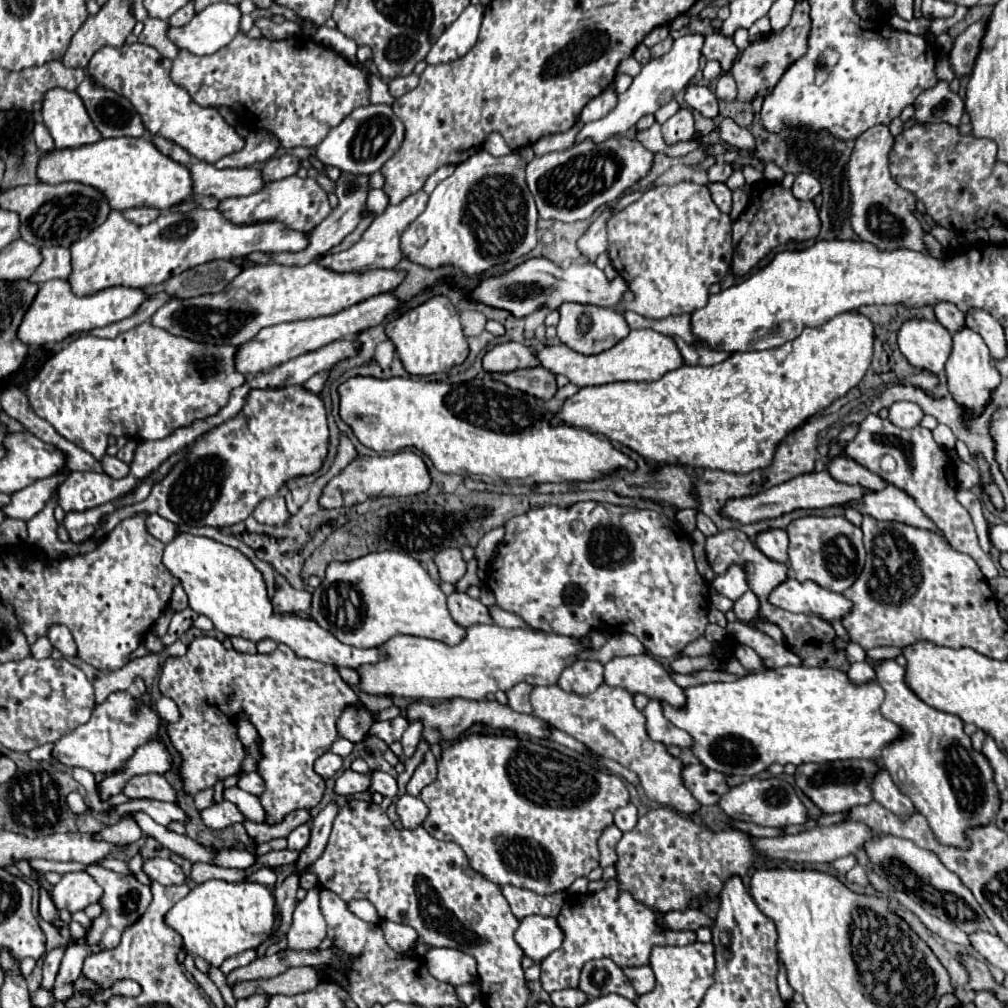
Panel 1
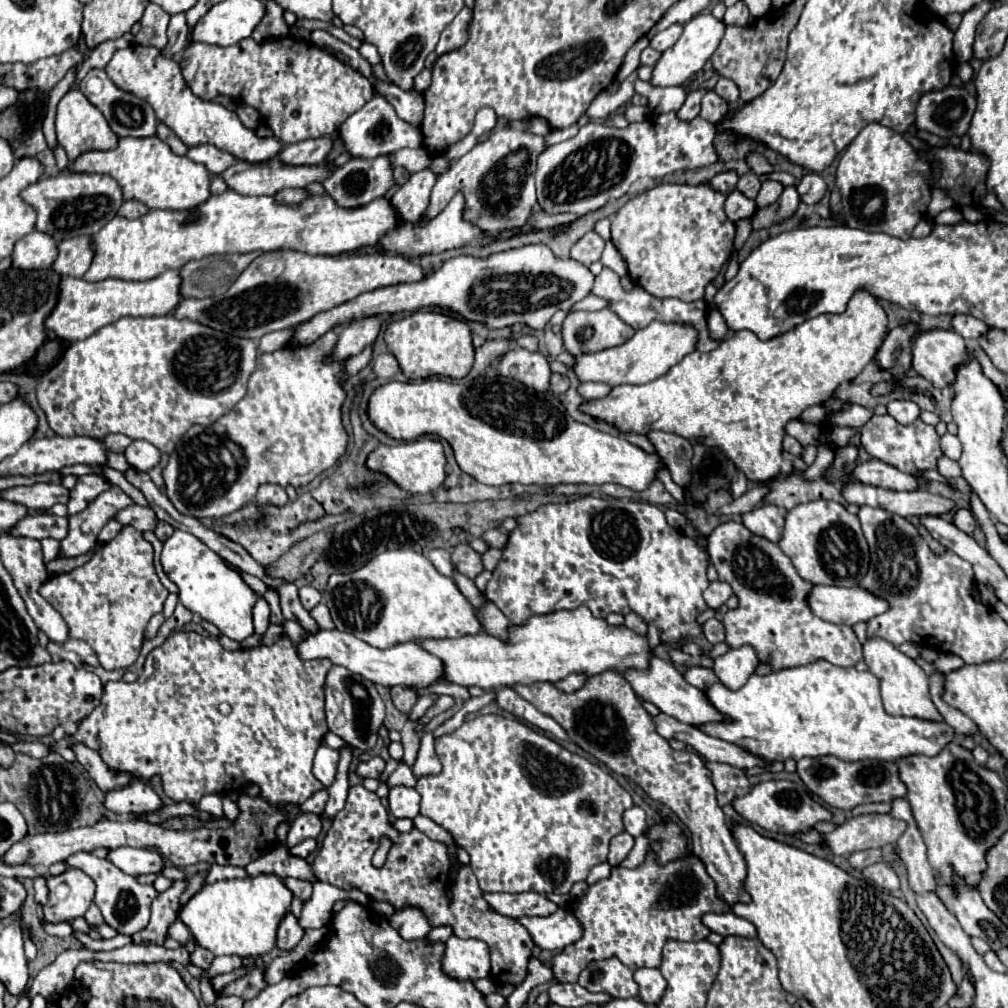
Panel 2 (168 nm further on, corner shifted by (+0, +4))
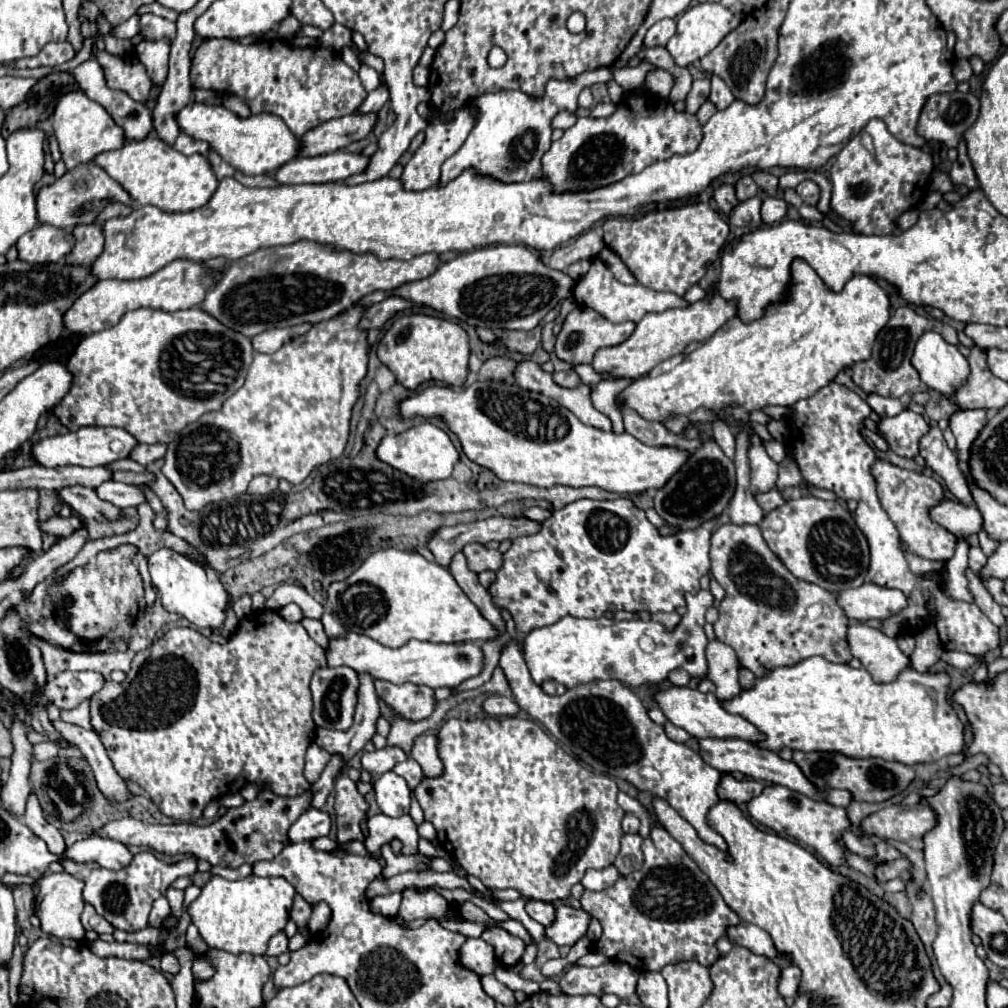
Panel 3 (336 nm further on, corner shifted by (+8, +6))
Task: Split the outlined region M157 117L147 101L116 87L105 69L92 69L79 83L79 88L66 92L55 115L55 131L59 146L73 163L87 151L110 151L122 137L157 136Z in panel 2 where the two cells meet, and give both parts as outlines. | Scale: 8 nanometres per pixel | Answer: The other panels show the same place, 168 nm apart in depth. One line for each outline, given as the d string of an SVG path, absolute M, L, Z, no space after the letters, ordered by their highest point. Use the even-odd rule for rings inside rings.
M94 68L88 71L87 75L79 83L79 88L88 98L88 101L95 105L99 111L102 111L102 115L110 124L110 128L119 138L157 136L157 124L159 121L157 121L154 108L147 101L116 87L112 80L108 78L105 69Z
M80 88L66 92L60 99L55 115L55 131L59 146L64 148L68 159L73 163L76 158L87 151L110 151L119 143L119 137L112 131L110 124L95 105L92 105Z

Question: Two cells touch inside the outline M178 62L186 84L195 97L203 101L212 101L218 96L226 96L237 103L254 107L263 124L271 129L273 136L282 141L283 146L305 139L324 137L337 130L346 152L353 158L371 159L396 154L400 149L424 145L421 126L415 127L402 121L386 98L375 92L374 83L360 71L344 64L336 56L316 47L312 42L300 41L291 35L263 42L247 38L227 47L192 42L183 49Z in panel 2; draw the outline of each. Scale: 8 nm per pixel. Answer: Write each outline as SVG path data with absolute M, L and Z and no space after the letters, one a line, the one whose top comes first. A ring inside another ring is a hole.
M291 35L263 42L247 38L227 47L192 42L183 49L178 62L186 84L195 97L212 101L218 96L226 96L237 103L254 107L263 124L271 129L273 136L282 141L283 146L336 132L350 115L364 107L375 95L374 83L360 71L344 64L312 42L300 41Z
M379 93L353 113L340 125L339 138L344 143L346 152L353 158L371 159L379 156L396 154L396 151L405 148L418 148L424 145L424 136L421 126L415 127L402 121L394 107Z

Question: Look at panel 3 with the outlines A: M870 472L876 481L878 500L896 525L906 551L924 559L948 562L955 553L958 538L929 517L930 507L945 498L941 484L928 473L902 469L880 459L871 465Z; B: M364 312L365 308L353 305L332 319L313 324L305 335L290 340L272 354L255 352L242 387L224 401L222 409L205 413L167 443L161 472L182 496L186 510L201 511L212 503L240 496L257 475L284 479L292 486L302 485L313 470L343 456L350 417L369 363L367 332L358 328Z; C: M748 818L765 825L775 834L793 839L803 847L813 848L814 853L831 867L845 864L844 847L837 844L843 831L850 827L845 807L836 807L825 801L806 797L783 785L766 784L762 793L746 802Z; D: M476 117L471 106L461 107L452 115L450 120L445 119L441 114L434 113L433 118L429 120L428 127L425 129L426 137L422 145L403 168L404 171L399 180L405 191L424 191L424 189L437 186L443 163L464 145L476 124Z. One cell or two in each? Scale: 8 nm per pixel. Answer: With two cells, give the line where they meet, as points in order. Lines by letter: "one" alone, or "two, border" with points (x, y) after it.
A: one
B: one
C: one
D: one

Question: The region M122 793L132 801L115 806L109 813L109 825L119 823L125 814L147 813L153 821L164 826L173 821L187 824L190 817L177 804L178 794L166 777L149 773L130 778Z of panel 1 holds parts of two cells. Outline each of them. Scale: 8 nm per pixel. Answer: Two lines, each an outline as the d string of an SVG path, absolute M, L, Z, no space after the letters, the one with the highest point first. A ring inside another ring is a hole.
M149 773L149 775L137 775L130 778L122 793L132 800L150 799L177 803L178 794L170 785L166 777Z
M140 799L115 806L115 809L109 813L109 825L115 825L124 818L125 814L135 812L147 813L153 821L164 826L170 825L173 821L184 824L190 821L188 814L177 803Z

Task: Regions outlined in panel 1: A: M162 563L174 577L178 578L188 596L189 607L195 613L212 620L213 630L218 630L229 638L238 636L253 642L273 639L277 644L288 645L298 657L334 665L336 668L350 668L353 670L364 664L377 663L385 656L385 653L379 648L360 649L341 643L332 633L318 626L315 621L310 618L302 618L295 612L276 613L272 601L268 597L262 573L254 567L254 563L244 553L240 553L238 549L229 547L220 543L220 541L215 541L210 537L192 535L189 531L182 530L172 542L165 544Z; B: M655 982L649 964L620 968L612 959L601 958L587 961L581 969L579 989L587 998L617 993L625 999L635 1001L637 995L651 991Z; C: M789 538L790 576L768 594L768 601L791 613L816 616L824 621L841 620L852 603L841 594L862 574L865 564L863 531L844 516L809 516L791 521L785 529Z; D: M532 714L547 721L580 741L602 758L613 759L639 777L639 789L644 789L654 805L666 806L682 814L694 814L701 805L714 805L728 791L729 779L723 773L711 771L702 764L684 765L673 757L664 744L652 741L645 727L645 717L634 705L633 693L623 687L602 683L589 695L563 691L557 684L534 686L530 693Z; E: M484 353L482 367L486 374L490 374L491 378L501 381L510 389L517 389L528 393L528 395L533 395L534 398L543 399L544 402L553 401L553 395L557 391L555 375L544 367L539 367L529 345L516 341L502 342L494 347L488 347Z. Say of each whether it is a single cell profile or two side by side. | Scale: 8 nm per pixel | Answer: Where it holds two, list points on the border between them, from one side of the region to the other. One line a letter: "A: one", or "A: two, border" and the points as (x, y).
A: one
B: two, border (623, 968), (623, 974), (637, 994)
C: two, border (789, 576), (801, 581), (811, 580), (824, 588), (841, 593)
D: two, border (685, 766), (680, 772), (681, 781), (700, 805)
E: two, border (538, 366), (515, 368), (507, 372), (491, 371), (488, 373)

